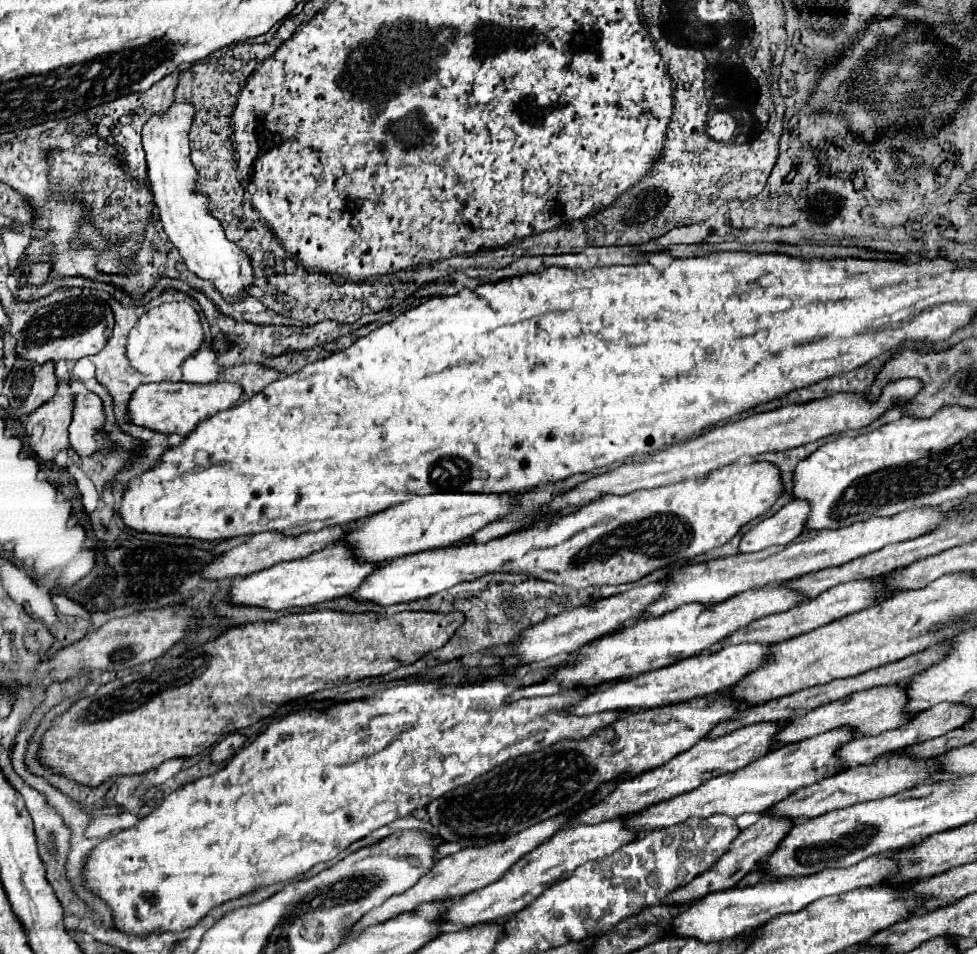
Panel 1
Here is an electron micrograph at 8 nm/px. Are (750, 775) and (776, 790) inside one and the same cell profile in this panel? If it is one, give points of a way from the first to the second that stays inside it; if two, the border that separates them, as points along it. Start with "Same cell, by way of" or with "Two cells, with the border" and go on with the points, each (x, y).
Same cell, by way of (761, 783)

